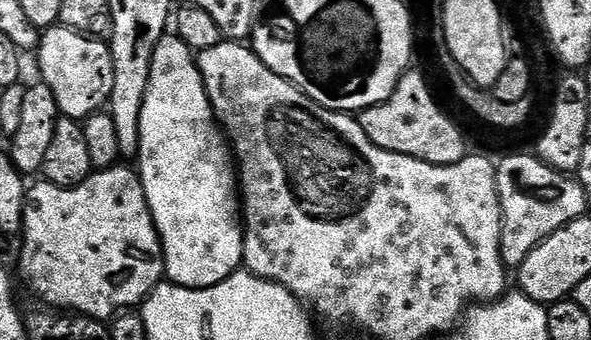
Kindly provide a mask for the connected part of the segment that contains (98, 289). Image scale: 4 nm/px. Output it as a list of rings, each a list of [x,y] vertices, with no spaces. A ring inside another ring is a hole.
[[[116,166],[102,170],[92,171],[83,184],[75,188],[59,188],[55,184],[38,182],[31,184],[27,189],[27,201],[23,207],[23,249],[19,252],[19,276],[27,283],[27,288],[39,300],[44,300],[44,305],[50,306],[55,310],[66,310],[71,314],[80,316],[92,316],[94,320],[104,322],[110,321],[116,314],[124,310],[134,309],[142,305],[147,299],[148,294],[164,279],[165,269],[163,267],[163,243],[159,241],[159,231],[155,229],[153,214],[149,210],[149,202],[145,198],[143,184],[139,181],[139,173],[134,167],[123,168]]]

